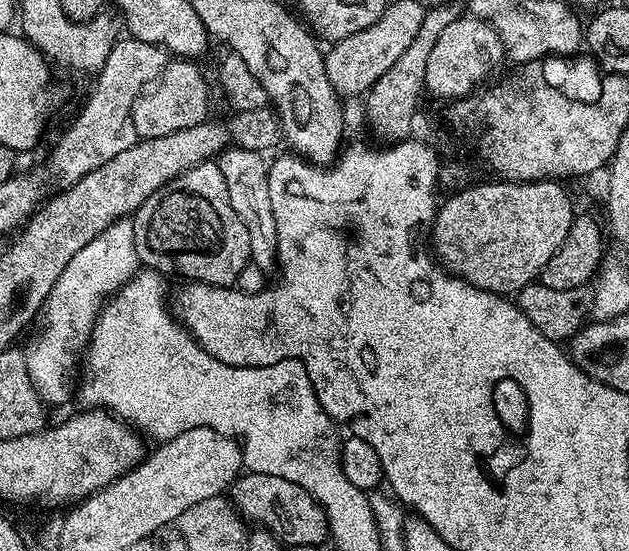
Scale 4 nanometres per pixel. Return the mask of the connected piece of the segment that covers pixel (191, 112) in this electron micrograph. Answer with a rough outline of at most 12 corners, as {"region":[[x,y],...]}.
{"region":[[190,58],[167,63],[133,108],[144,140],[207,119],[210,88]]}

